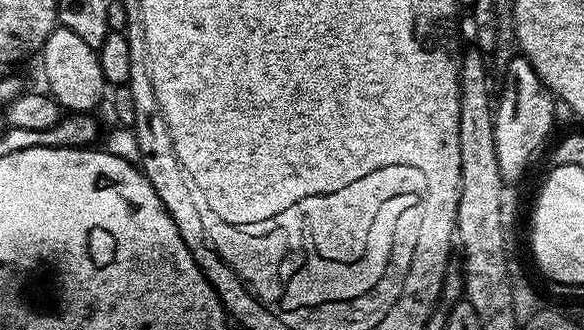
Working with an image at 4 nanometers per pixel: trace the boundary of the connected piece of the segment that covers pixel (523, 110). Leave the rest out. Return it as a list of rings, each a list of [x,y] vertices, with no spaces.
[[[522,57],[512,58],[505,68],[503,92],[494,104],[493,137],[496,139],[497,165],[500,167],[500,177],[504,184],[518,184],[519,178],[527,171],[535,150],[542,145],[556,126],[554,103],[550,91],[539,80],[539,74],[531,67],[531,62]]]

